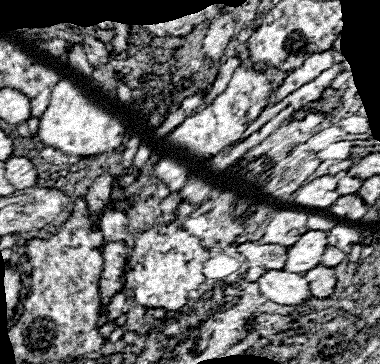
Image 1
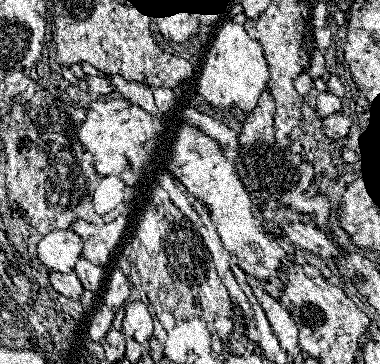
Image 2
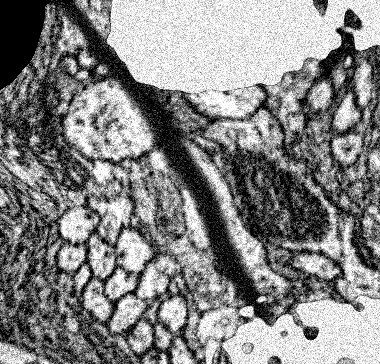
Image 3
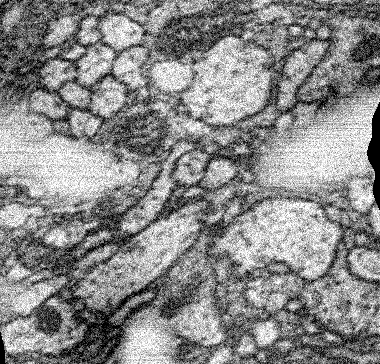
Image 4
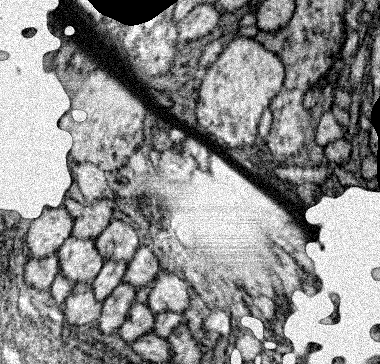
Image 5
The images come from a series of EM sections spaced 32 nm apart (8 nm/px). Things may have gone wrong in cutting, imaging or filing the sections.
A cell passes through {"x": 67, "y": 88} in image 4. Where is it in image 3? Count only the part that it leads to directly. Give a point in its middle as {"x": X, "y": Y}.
{"x": 120, "y": 283}

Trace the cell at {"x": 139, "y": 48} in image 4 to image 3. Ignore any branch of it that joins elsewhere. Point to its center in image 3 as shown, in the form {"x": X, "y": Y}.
{"x": 113, "y": 216}

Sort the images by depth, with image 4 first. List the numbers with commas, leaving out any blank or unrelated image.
4, 5, 1, 2, 3

